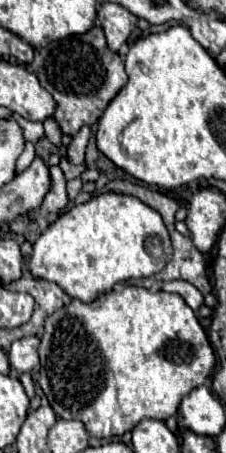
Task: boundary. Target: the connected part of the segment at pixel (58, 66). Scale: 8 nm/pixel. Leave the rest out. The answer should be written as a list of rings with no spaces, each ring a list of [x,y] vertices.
[[[92,27],[88,33],[48,43],[46,47],[36,51],[32,69],[40,85],[58,101],[54,119],[62,133],[68,137],[74,137],[82,125],[96,123],[108,103],[128,81],[124,63],[118,53],[108,49],[102,27]]]

